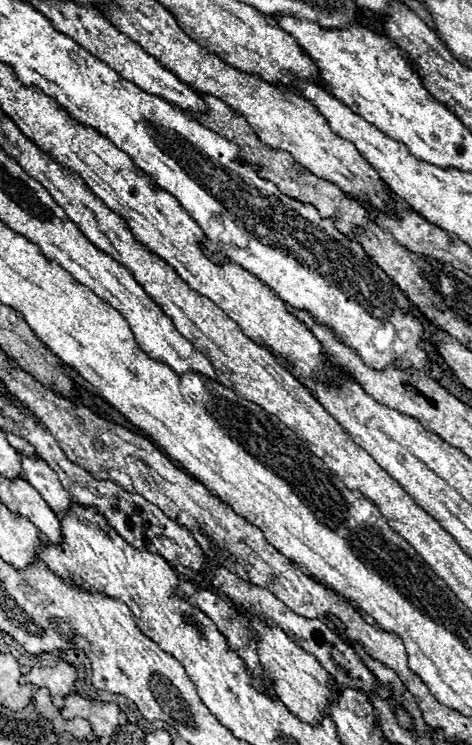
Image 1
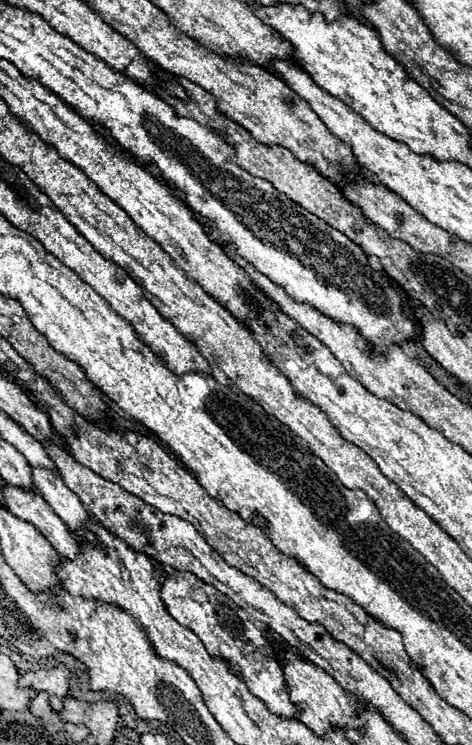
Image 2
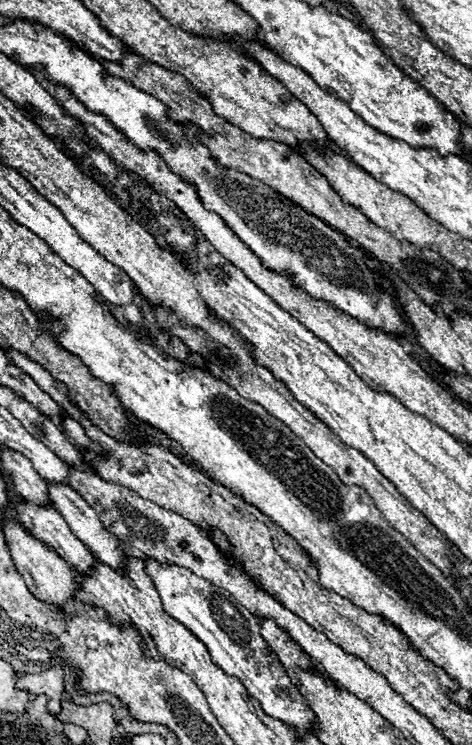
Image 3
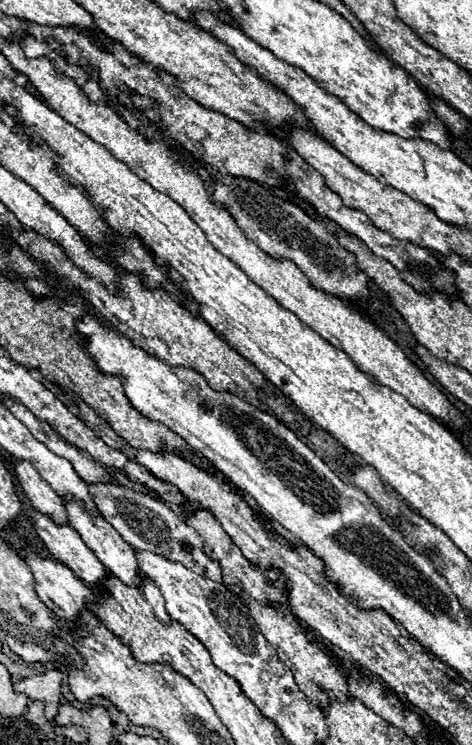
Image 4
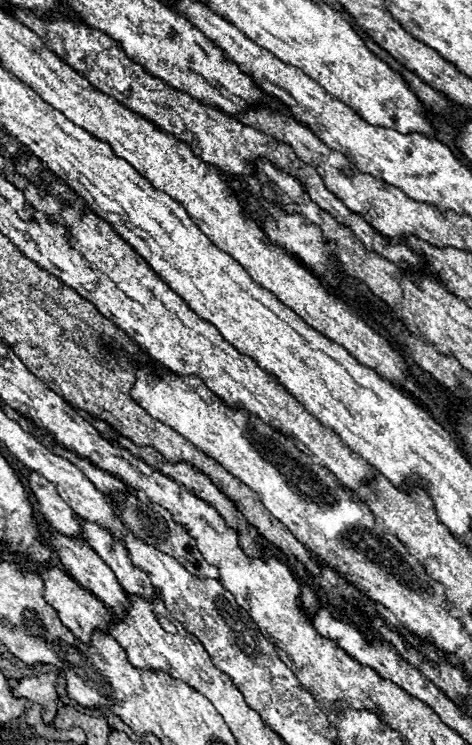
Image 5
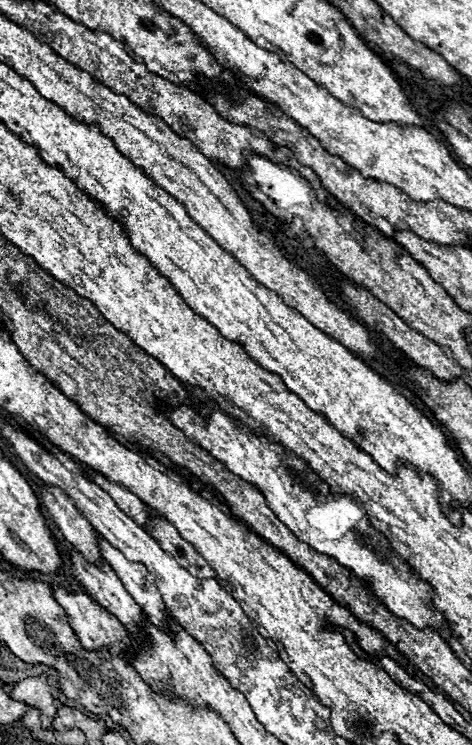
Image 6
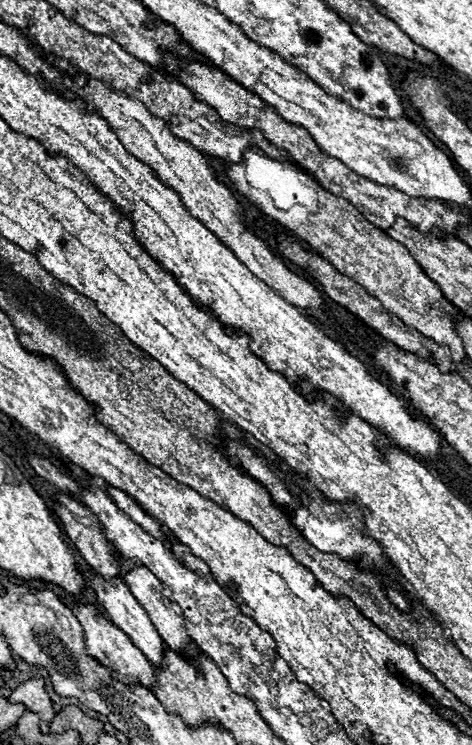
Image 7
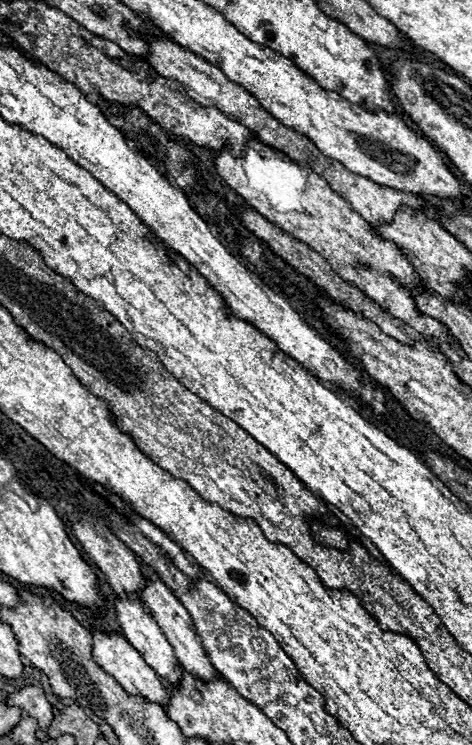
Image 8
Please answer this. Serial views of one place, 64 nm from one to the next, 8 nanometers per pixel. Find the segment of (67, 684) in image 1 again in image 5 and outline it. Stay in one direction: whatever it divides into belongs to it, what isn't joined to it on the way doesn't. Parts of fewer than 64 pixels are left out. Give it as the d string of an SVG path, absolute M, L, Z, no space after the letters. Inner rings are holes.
M38 674L32 678L22 678L16 688L12 688L14 696L24 696L26 700L42 706L42 716L46 724L52 724L58 710L58 694L56 694L56 674Z

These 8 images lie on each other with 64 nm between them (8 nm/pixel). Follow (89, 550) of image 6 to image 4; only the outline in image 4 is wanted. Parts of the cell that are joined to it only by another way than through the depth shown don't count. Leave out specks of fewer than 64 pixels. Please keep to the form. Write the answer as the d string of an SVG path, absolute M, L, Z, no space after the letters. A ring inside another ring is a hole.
M16 460L12 466L16 468L18 484L26 492L32 506L38 512L52 516L52 520L56 520L56 524L68 524L70 526L62 498L52 490L52 486L46 480L40 478L36 468L30 462L22 462L22 460Z

